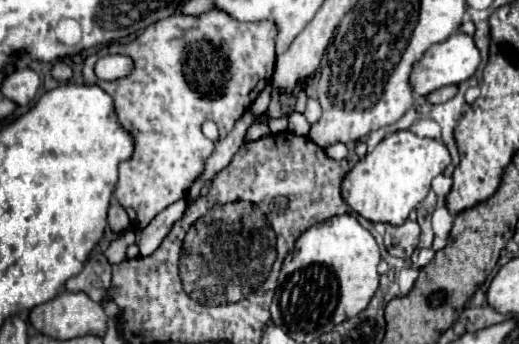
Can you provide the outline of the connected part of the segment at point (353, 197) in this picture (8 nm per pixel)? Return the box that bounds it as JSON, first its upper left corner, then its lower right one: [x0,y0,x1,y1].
[342,130,450,224]

